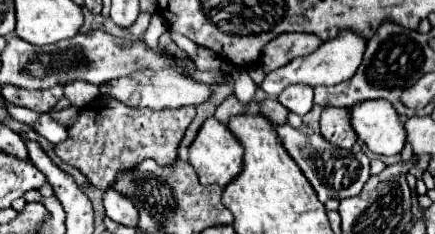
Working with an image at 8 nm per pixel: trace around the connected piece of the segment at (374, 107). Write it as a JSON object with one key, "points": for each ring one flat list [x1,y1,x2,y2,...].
{"points":[[360,101,348,109,350,125,358,139,378,155,396,155,404,149,404,125,388,101]]}

